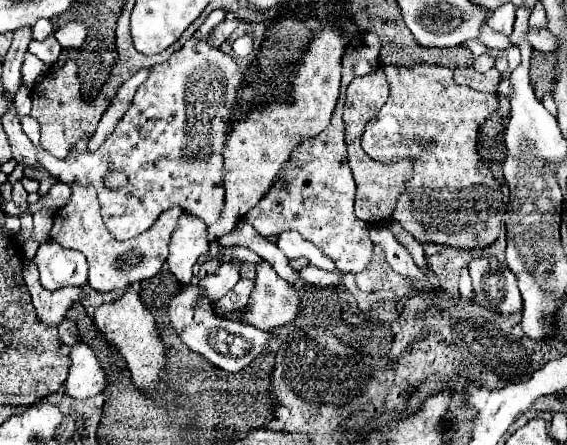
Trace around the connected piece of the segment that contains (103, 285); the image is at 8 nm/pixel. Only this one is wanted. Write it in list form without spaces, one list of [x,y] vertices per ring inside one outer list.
[[[71,183],[71,199],[65,207],[61,207],[53,217],[53,229],[51,239],[59,241],[63,247],[71,247],[81,251],[87,257],[89,263],[89,285],[95,291],[115,291],[125,289],[131,283],[155,277],[161,267],[165,265],[169,257],[169,243],[171,235],[177,229],[179,217],[183,215],[183,209],[171,207],[155,221],[155,225],[147,231],[143,231],[139,237],[131,241],[115,241],[107,233],[101,215],[99,215],[99,201],[97,201],[97,189],[93,185],[77,185]]]

